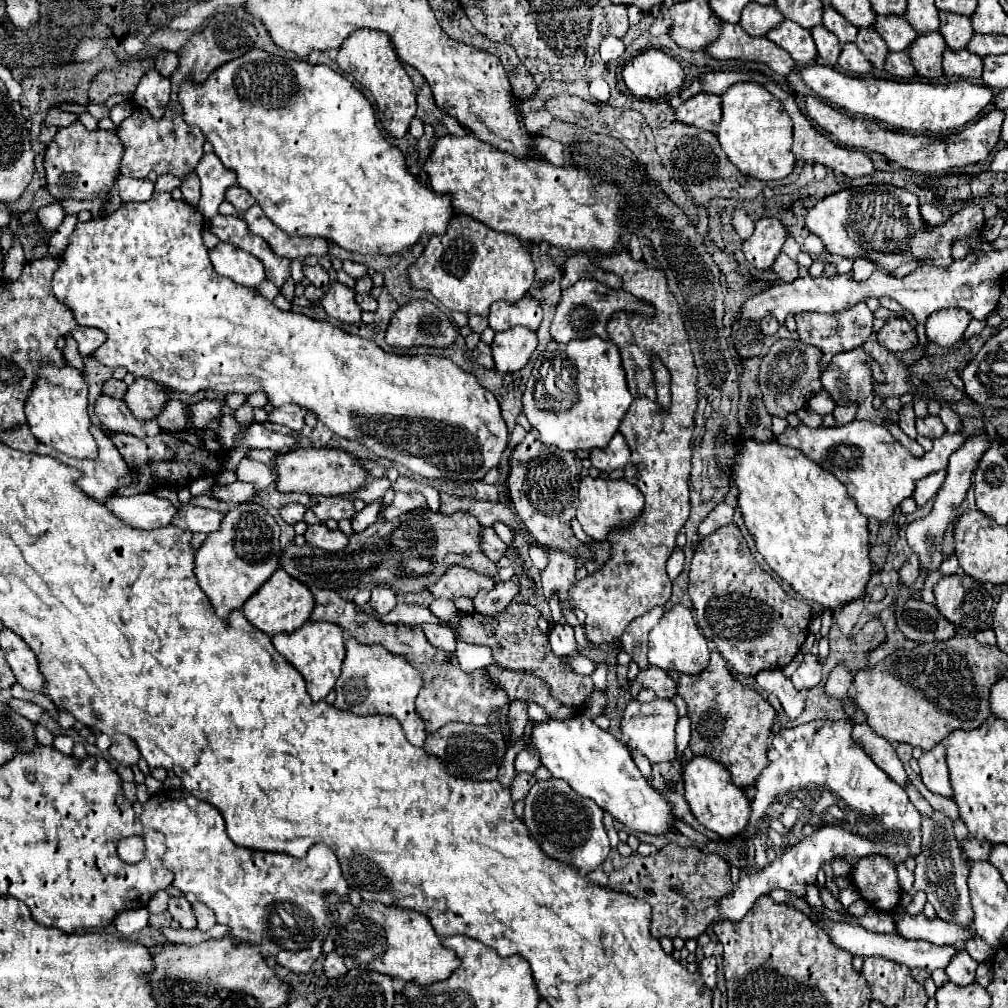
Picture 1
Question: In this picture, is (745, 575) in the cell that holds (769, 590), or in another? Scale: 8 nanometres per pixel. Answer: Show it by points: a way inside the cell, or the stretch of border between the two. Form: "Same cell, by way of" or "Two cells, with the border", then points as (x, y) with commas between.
Same cell, by way of (766, 580)

